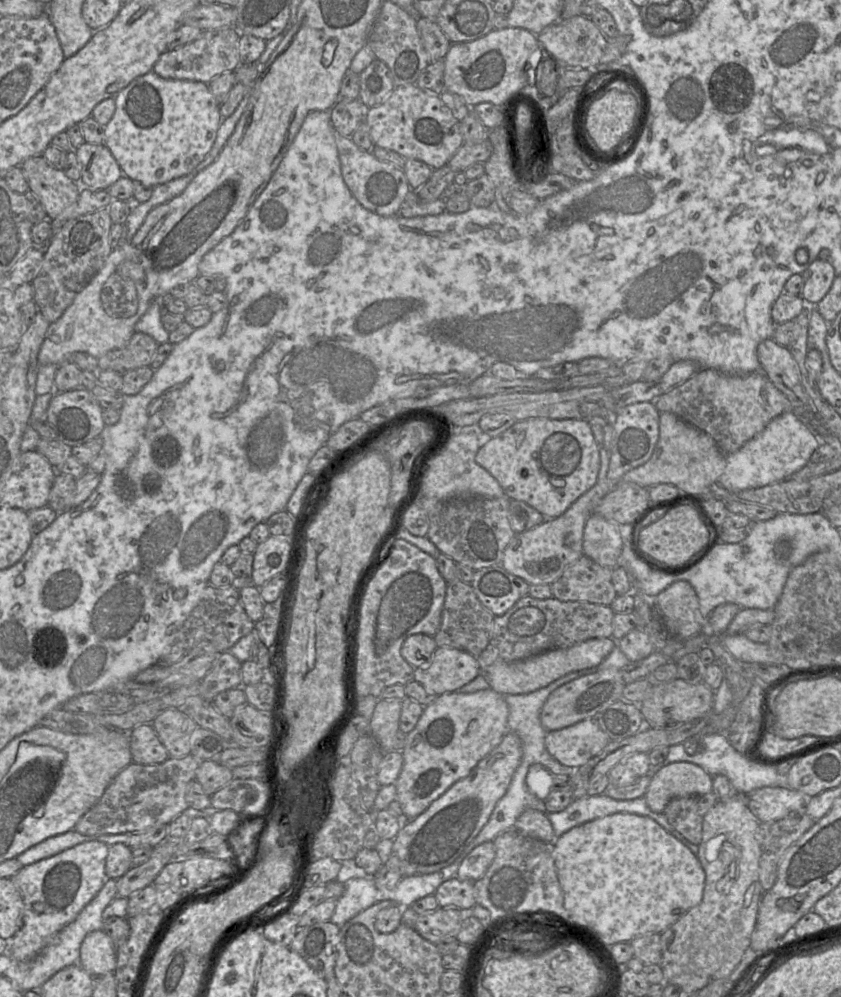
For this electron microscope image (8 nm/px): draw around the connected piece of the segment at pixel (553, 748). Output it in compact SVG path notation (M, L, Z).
M588 717L571 726L548 731L545 747L561 764L579 768L598 755L610 741L595 718Z

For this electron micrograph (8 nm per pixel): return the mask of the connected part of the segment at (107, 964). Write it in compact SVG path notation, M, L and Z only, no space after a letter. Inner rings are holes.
M103 930L92 931L84 938L80 947L80 966L92 977L114 973L116 948Z

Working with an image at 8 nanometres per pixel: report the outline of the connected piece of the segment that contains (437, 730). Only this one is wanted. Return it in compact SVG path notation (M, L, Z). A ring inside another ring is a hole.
M491 688L473 693L454 691L439 695L424 708L415 728L406 734L403 765L394 785L396 801L410 821L426 811L454 783L466 777L510 732L504 695Z

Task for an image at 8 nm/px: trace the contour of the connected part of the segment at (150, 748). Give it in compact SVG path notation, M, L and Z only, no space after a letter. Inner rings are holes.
M150 723L140 724L129 733L133 763L155 765L161 764L169 758L166 748Z

